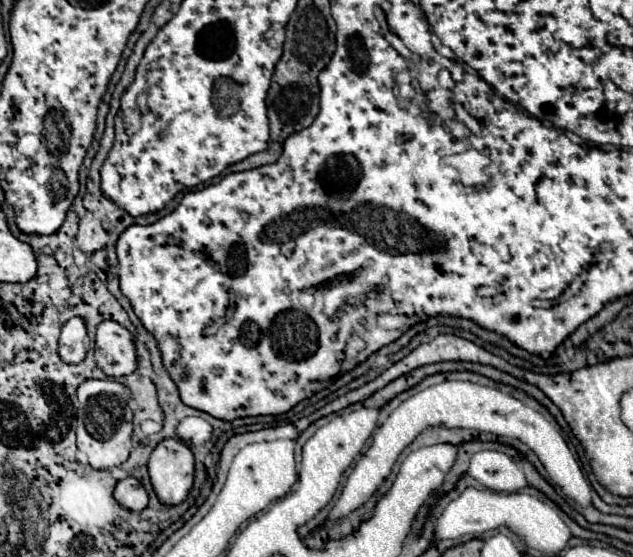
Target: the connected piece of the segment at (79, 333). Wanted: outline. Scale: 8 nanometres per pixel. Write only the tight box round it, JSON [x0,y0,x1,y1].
[58,317,86,363]

